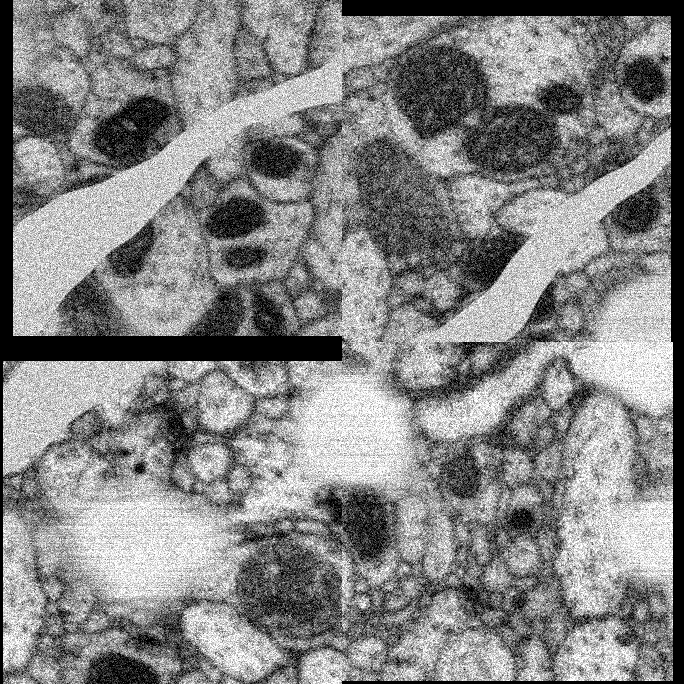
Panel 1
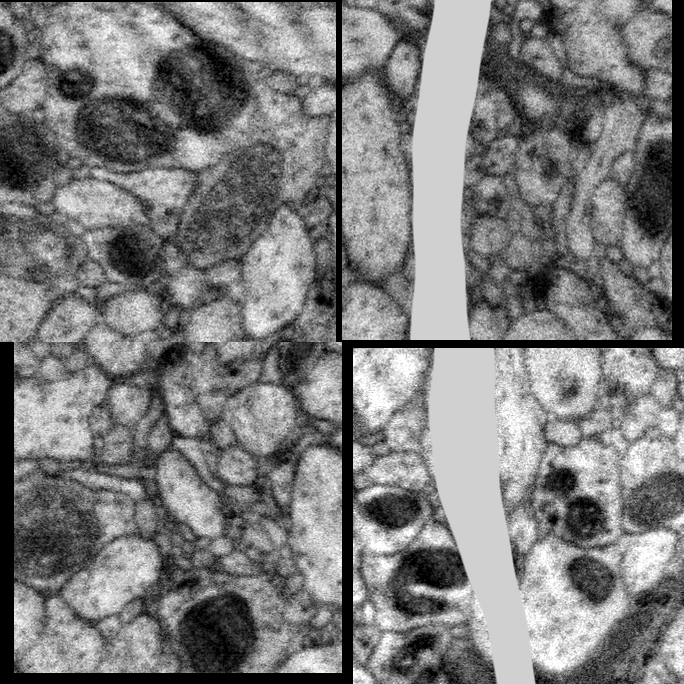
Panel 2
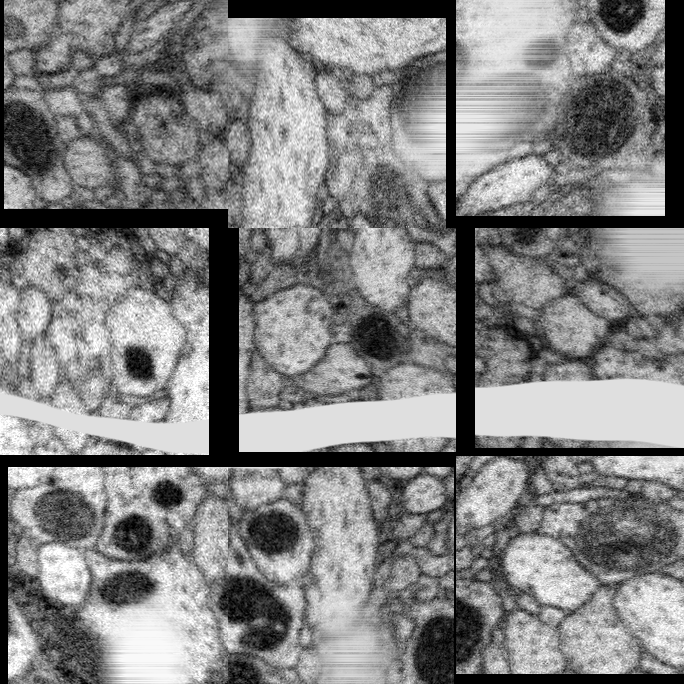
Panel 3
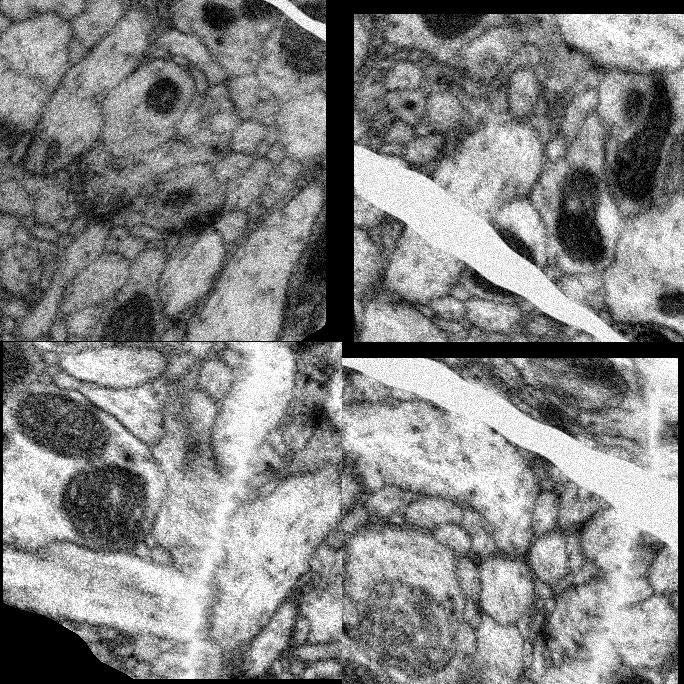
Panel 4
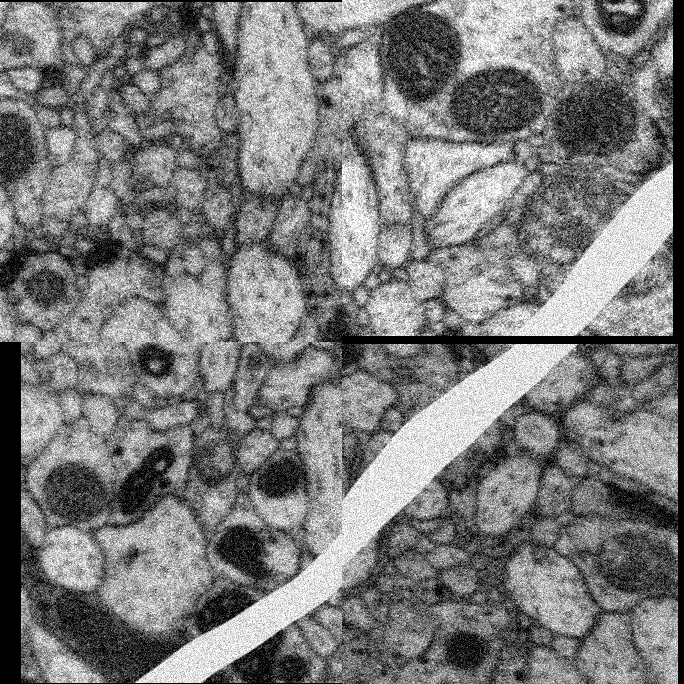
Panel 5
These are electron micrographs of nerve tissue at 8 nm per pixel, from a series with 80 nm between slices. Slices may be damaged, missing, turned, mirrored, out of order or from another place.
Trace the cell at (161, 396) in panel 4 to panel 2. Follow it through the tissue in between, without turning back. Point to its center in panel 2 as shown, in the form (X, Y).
(164, 191)

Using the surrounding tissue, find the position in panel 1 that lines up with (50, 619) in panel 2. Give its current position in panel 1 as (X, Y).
(287, 677)

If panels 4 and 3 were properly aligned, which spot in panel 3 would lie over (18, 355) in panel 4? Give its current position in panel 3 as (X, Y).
(577, 142)

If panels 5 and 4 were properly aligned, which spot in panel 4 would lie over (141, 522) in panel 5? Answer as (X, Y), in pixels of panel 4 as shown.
(651, 323)

